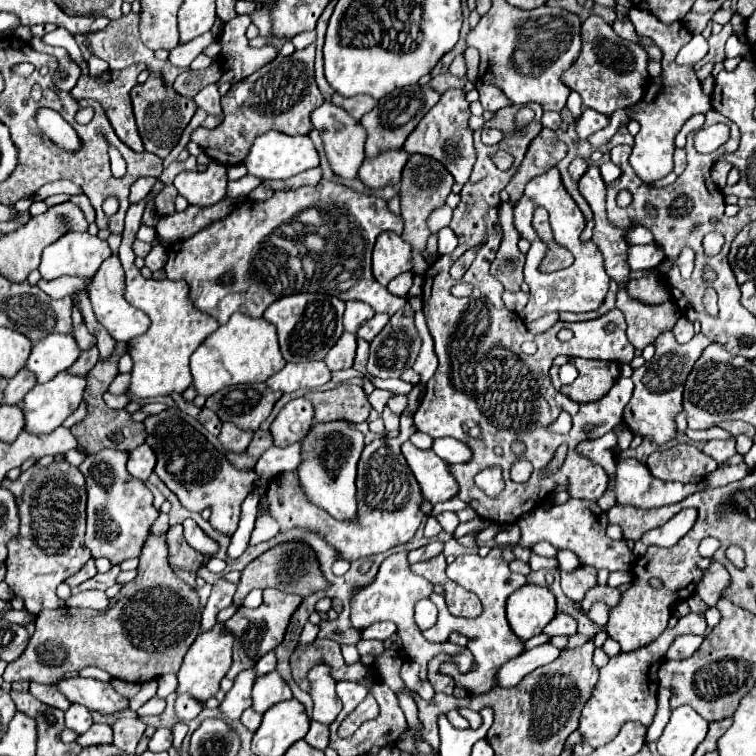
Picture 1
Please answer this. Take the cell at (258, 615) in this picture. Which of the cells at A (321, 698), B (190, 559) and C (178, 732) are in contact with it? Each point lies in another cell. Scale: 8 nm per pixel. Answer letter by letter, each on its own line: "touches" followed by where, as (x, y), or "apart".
A: apart
B: apart
C: apart

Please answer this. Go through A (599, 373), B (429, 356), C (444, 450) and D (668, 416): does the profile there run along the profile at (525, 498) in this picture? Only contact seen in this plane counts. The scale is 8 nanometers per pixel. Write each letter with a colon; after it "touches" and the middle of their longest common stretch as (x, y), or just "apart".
A: touches (589, 402)
B: touches (436, 356)
C: touches (462, 442)
D: touches (629, 399)

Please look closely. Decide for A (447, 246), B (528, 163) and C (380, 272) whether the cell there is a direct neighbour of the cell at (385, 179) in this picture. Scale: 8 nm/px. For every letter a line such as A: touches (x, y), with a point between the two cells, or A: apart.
A: apart
B: apart
C: apart

